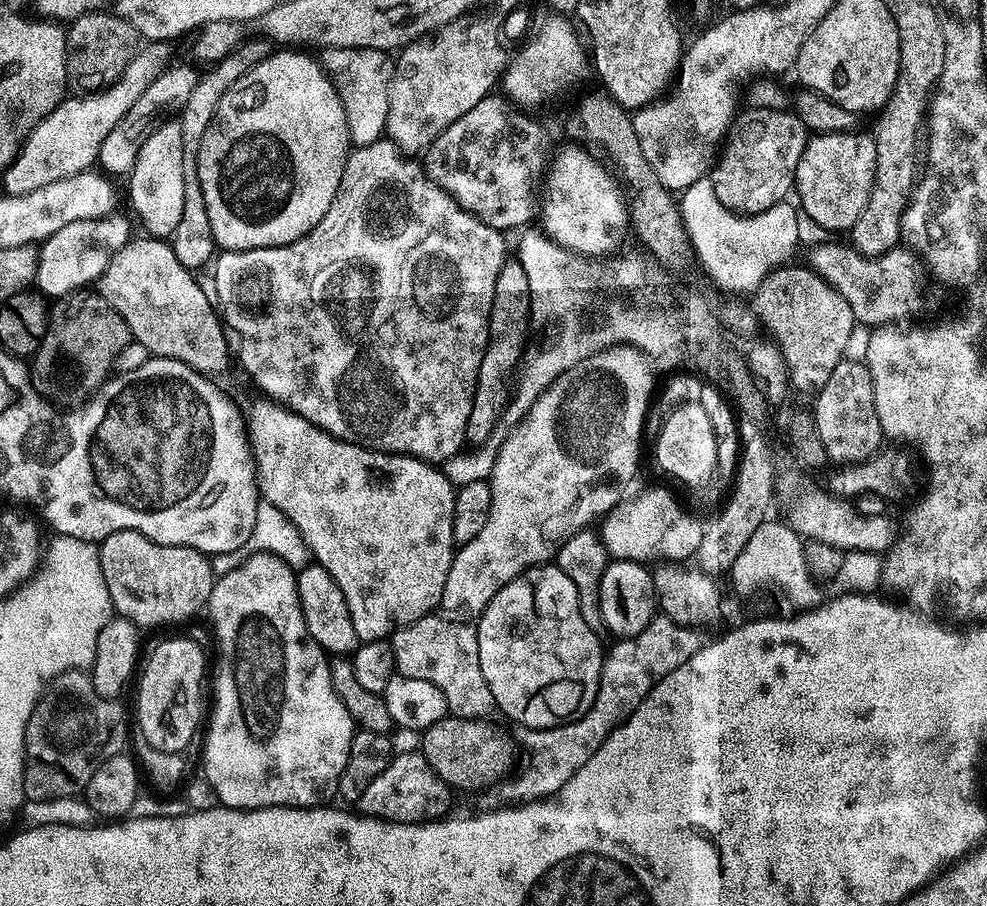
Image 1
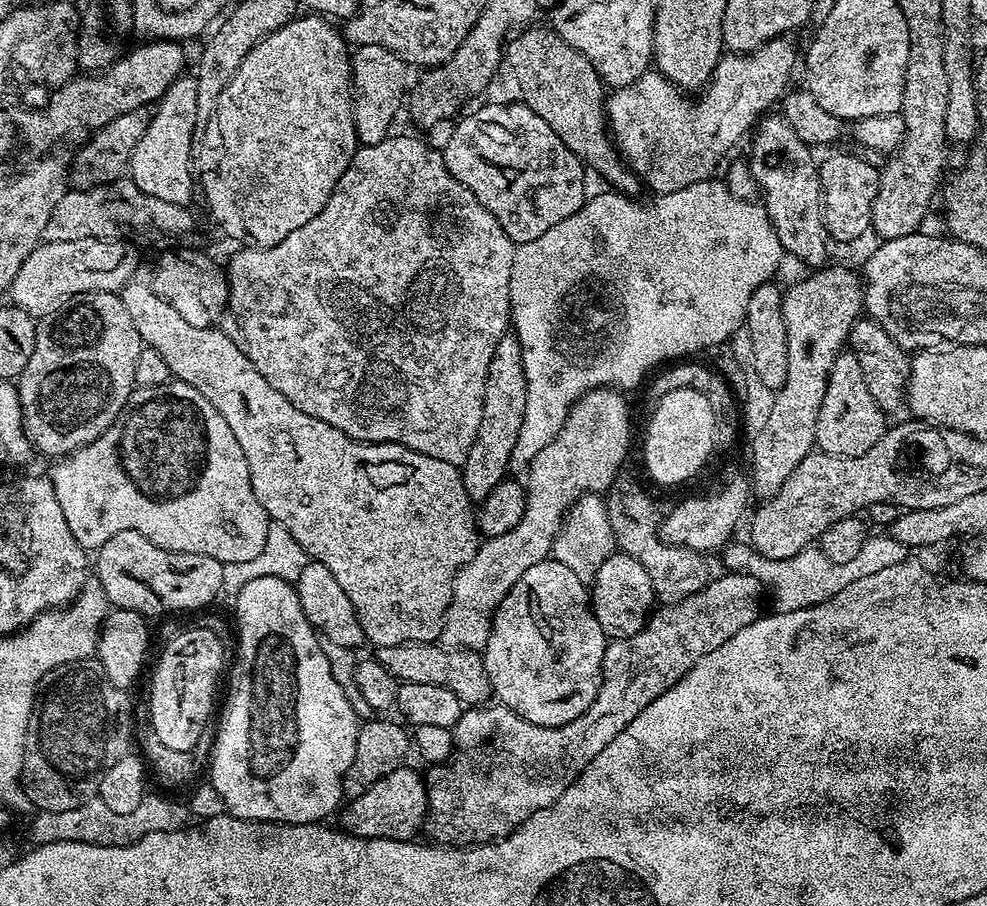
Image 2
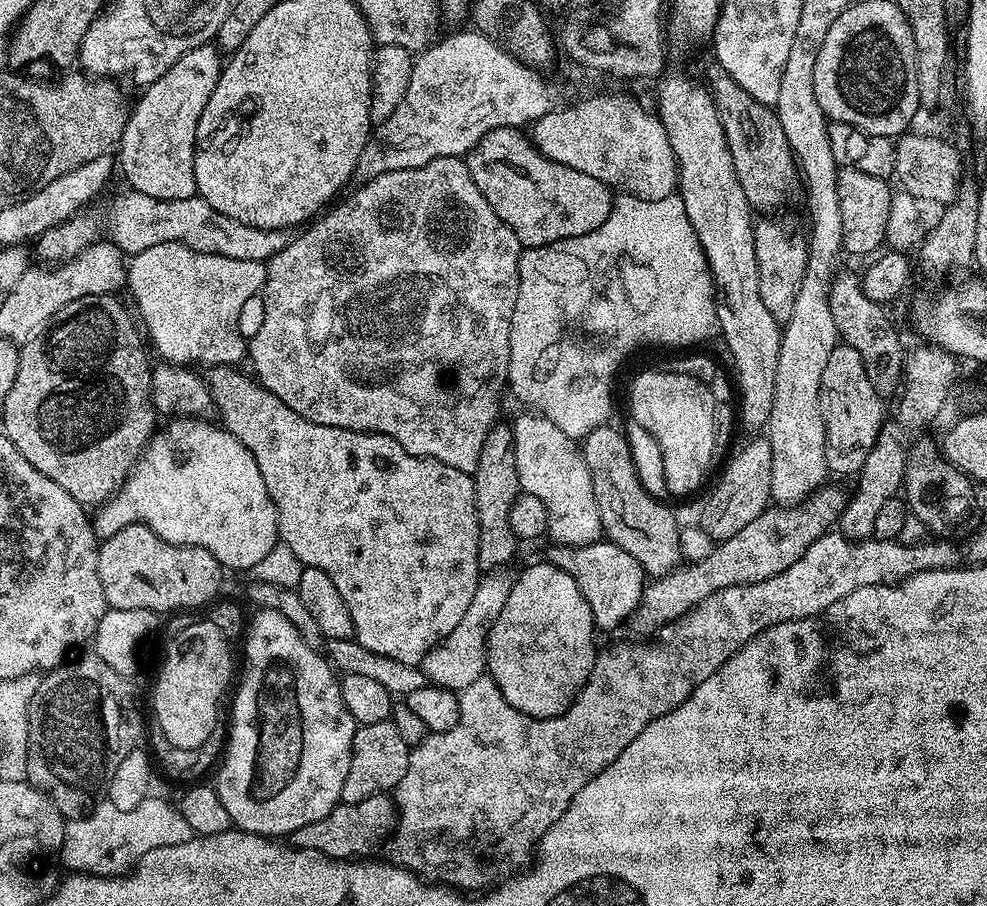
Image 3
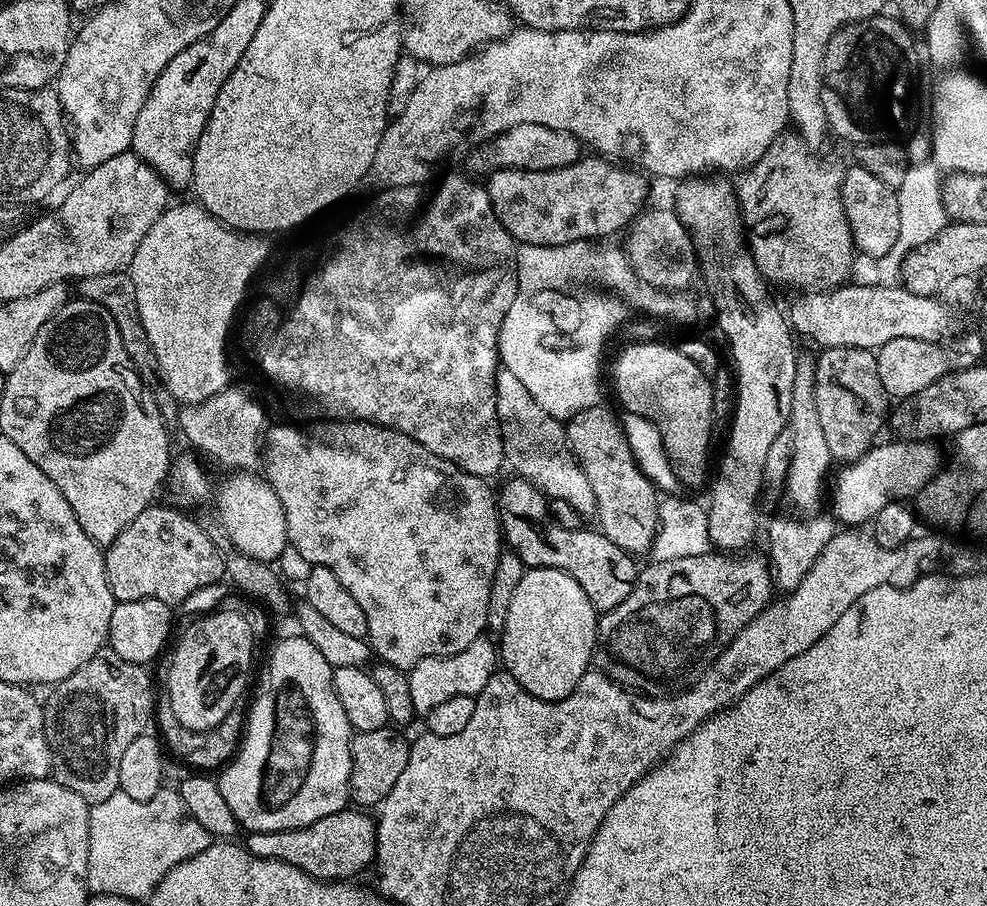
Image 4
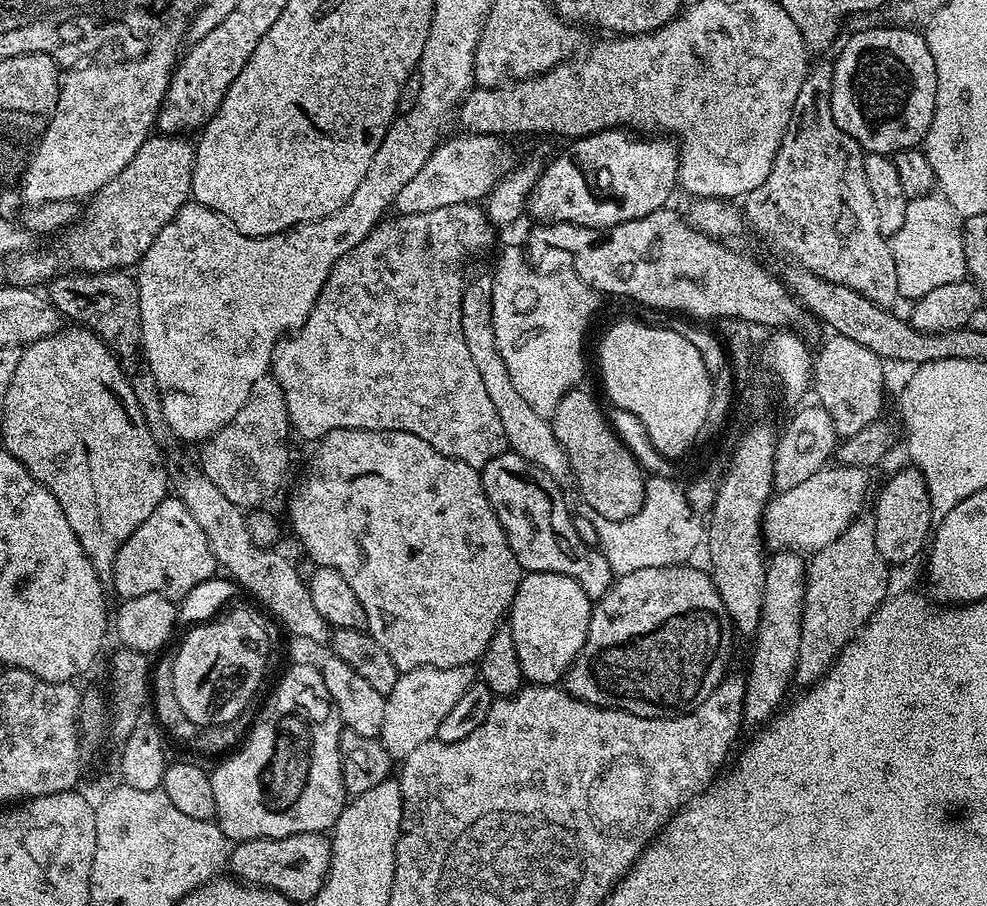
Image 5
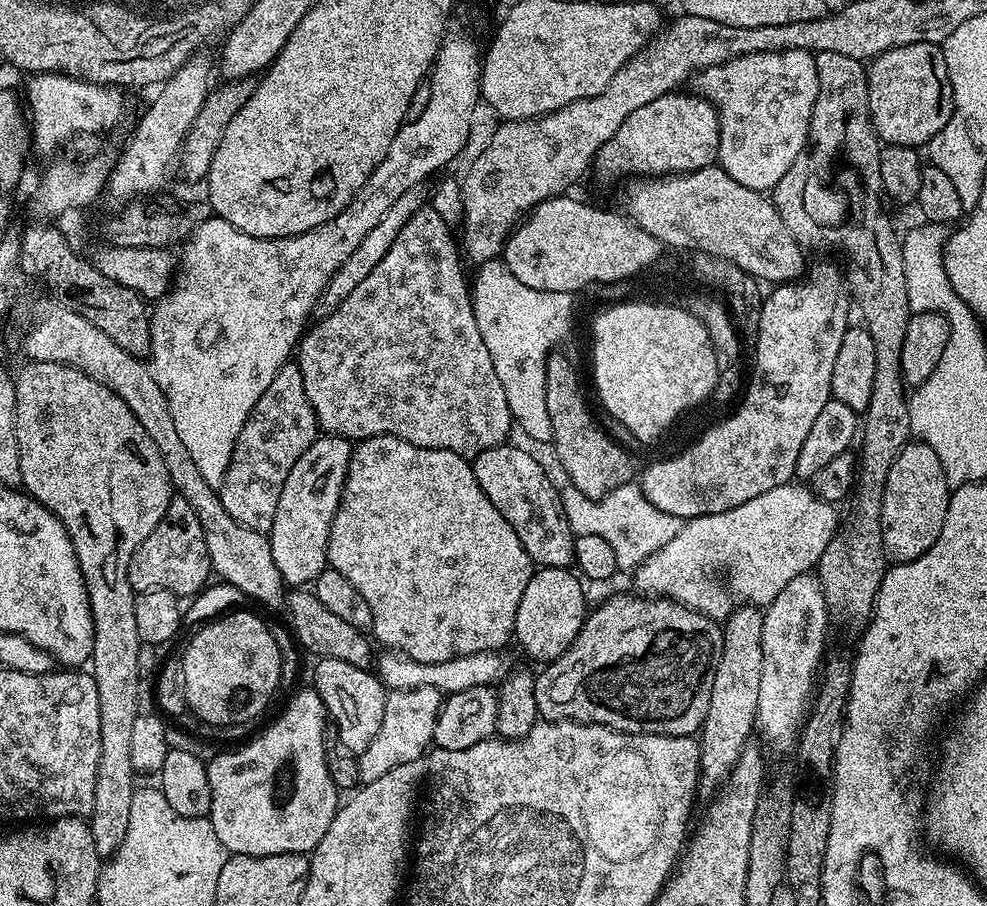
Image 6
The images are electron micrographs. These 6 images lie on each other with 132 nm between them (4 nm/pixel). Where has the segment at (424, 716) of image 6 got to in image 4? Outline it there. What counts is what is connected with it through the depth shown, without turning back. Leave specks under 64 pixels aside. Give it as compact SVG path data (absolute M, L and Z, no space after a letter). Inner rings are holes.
M482 635L466 650L462 650L453 656L431 656L422 658L408 672L408 681L410 682L410 699L414 701L414 710L417 714L426 714L434 710L441 702L446 702L450 698L459 696L477 696L490 682L493 672L498 668L498 648L495 643L488 641L487 635Z

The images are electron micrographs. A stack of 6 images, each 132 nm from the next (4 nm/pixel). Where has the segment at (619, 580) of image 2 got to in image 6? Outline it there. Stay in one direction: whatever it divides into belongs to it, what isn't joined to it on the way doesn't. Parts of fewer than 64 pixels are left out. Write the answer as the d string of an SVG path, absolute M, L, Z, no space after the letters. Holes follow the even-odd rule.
M512 442L482 450L471 461L478 486L494 502L494 506L514 526L514 534L522 542L533 565L540 568L568 568L574 560L574 533L560 505L560 492L552 485L544 468L524 448L515 448Z

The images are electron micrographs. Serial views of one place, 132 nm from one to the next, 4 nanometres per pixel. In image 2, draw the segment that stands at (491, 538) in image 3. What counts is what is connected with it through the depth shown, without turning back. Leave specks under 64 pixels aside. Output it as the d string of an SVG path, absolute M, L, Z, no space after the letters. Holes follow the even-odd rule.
M506 334L490 358L490 370L486 370L486 394L482 398L482 422L478 422L478 434L474 434L474 446L466 454L466 462L459 465L462 486L473 502L481 502L509 475L508 464L513 463L514 446L518 442L518 430L522 430L522 418L526 414L526 376L522 370L522 352L518 338Z

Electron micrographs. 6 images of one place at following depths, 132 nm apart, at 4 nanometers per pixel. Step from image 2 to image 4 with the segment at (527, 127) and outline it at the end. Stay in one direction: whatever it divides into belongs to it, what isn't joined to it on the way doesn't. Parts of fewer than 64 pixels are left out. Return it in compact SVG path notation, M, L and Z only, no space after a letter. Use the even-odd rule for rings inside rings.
M584 154L570 166L545 172L499 168L487 177L486 187L494 214L498 214L498 222L502 222L513 240L521 245L562 246L579 240L596 242L601 238L612 238L615 232L623 233L645 211L648 183L649 177L631 166L613 162L599 154Z

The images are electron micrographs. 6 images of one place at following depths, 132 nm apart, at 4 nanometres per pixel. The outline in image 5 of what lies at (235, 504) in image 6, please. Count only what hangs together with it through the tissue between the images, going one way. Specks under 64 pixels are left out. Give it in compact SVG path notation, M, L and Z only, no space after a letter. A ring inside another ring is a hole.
M271 375L252 388L252 396L225 428L203 445L198 467L230 502L245 510L256 510L280 488L288 472L290 421L284 391Z

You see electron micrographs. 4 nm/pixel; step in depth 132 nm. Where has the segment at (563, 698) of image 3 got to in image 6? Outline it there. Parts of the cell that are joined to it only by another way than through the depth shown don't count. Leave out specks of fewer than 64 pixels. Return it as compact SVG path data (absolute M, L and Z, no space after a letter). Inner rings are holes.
M540 568L533 571L526 594L522 594L522 602L518 602L514 633L515 643L524 647L526 655L533 656L539 662L551 662L576 641L586 615L584 588L580 583L581 577L568 568Z

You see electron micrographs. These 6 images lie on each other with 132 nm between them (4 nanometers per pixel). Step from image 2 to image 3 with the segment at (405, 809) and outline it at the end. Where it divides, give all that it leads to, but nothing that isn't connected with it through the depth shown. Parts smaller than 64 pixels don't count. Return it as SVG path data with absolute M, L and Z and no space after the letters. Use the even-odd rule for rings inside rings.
M391 795L371 796L357 804L339 803L326 818L314 822L311 826L302 826L294 830L290 837L293 848L310 850L326 854L330 858L351 860L368 858L380 843L387 841L396 830L396 801Z

